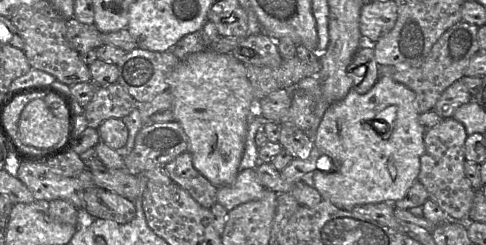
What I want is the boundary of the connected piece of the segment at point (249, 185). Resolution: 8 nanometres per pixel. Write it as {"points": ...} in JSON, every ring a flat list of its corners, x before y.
{"points":[[244,169,231,185,218,188,217,203,230,211,241,204,261,199,265,190,257,180,255,169]]}

